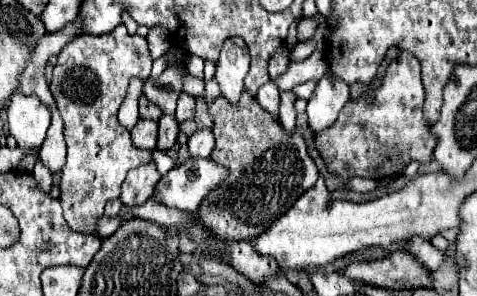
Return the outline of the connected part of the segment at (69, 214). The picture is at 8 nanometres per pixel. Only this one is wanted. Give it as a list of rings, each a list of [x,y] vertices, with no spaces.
[[[118,24],[112,32],[100,34],[100,36],[84,36],[76,38],[76,42],[68,42],[60,54],[58,64],[54,66],[50,92],[56,100],[58,112],[64,120],[64,138],[68,146],[68,158],[62,168],[62,180],[60,180],[60,202],[64,208],[64,218],[68,226],[76,232],[84,234],[96,234],[94,224],[104,214],[104,206],[108,200],[114,200],[120,196],[120,186],[128,174],[128,170],[150,162],[150,152],[140,150],[132,144],[130,132],[118,122],[118,108],[126,96],[126,88],[130,78],[148,78],[152,70],[152,58],[148,52],[146,38],[138,34],[128,34],[122,24]]]

